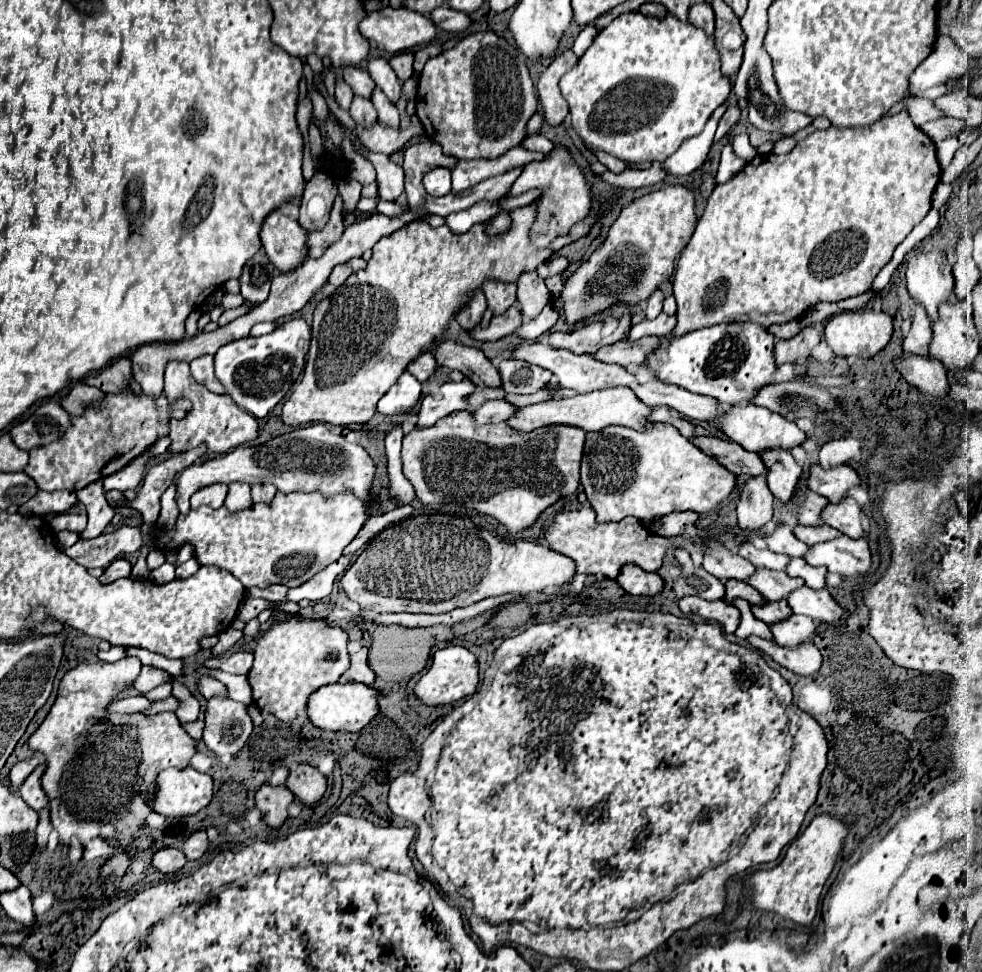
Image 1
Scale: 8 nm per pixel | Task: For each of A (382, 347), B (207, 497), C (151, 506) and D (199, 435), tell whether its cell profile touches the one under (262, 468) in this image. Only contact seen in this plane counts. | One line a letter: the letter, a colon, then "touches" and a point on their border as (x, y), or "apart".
A: touches (310, 425)
B: touches (204, 487)
C: touches (181, 471)
D: touches (232, 449)

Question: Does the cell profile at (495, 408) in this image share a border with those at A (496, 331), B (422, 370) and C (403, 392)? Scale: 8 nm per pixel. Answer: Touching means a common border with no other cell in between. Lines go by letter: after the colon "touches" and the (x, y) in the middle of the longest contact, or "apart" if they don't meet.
A: apart
B: apart
C: apart

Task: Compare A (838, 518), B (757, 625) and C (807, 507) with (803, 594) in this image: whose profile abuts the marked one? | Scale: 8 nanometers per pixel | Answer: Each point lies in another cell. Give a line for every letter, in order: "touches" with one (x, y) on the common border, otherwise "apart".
A: apart
B: apart
C: apart

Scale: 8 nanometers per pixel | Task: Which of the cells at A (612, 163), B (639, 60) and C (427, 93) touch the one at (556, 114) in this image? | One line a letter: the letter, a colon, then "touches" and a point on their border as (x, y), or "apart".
A: apart
B: touches (559, 86)
C: touches (536, 92)

